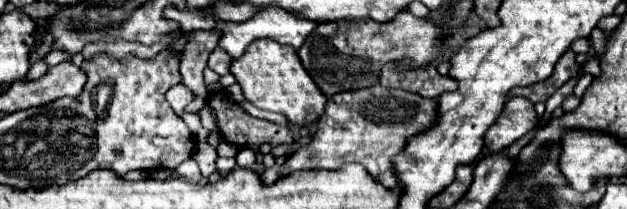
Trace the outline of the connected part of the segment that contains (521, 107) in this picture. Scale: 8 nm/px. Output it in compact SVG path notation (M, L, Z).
M513 97L505 103L503 113L485 135L485 147L489 153L499 153L511 143L521 139L539 123L533 103L525 97Z

